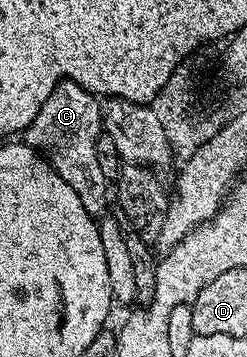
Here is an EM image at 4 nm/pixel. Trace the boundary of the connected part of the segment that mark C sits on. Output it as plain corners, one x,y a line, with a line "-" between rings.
59,80
50,98
42,102
42,110
34,114
34,122
22,134
22,143
40,153
65,182
74,186
74,194
94,218
103,217
104,207
110,204
110,181
103,176
102,166
98,166
96,146
102,134
101,105
97,97
74,81

